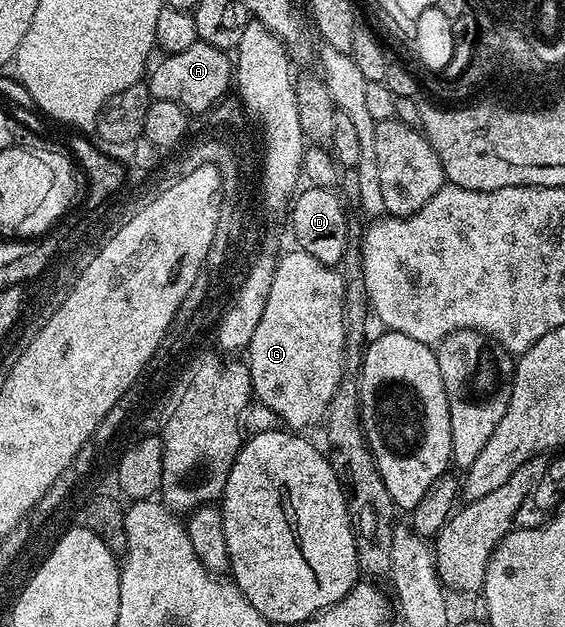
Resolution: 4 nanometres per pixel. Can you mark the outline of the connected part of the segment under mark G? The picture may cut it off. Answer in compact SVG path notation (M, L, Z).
M305 251L285 259L277 270L276 277L263 309L263 317L255 329L255 337L251 337L247 348L247 366L256 402L263 407L270 407L286 428L305 429L301 427L309 427L312 423L320 424L324 420L329 402L335 397L335 389L343 378L344 281L337 267L324 267Z

